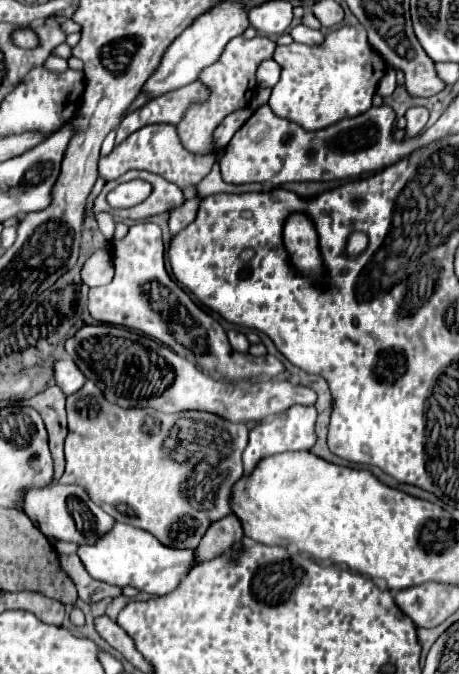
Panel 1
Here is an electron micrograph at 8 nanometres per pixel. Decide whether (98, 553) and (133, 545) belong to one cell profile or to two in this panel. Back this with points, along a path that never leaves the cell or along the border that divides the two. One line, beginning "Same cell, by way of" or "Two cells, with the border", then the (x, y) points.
Same cell, by way of (116, 552)

